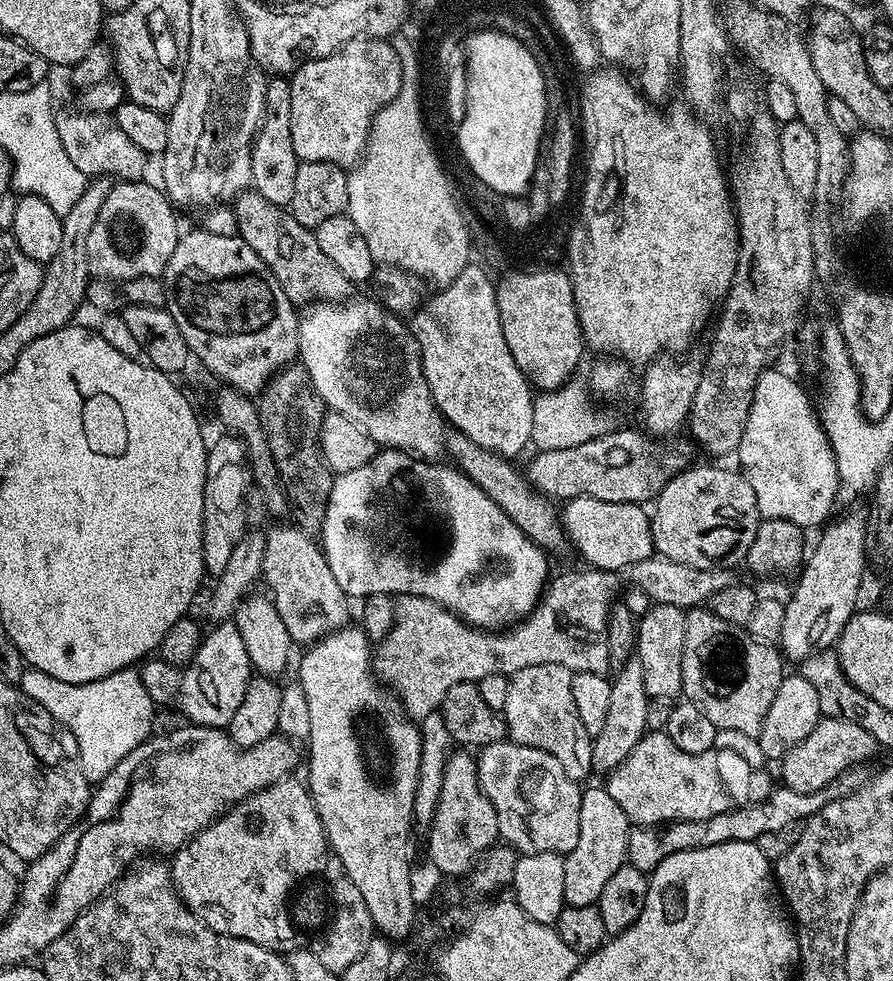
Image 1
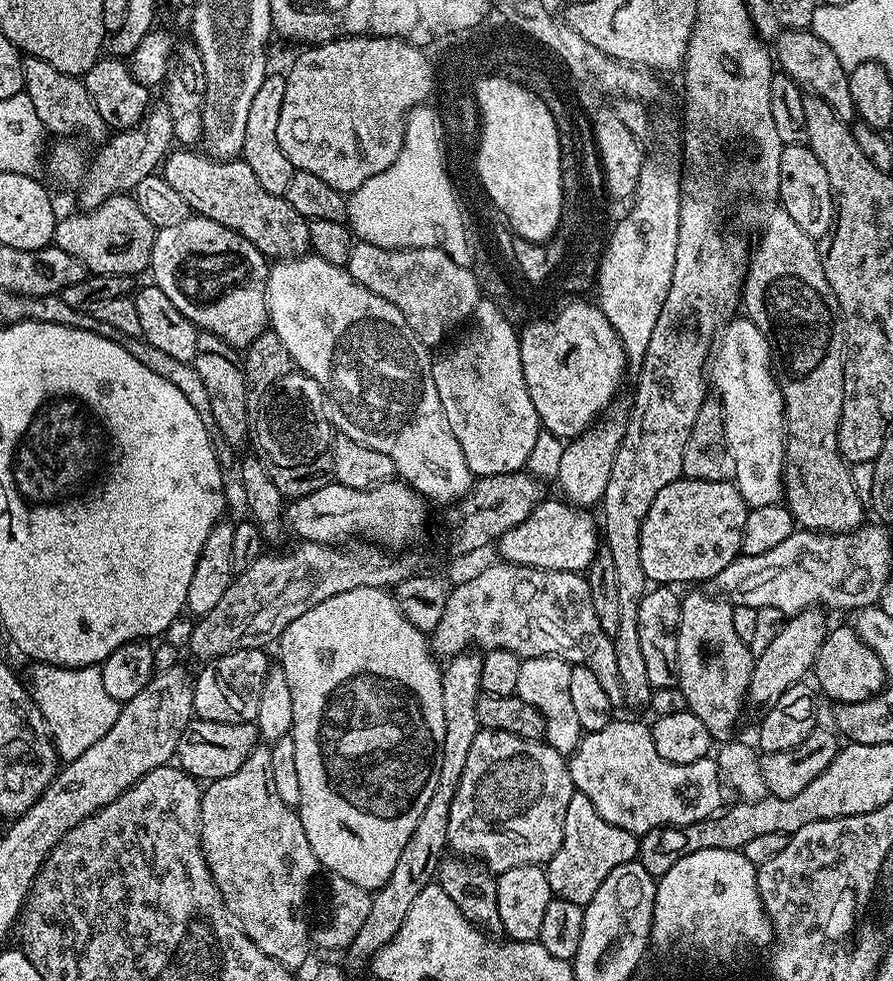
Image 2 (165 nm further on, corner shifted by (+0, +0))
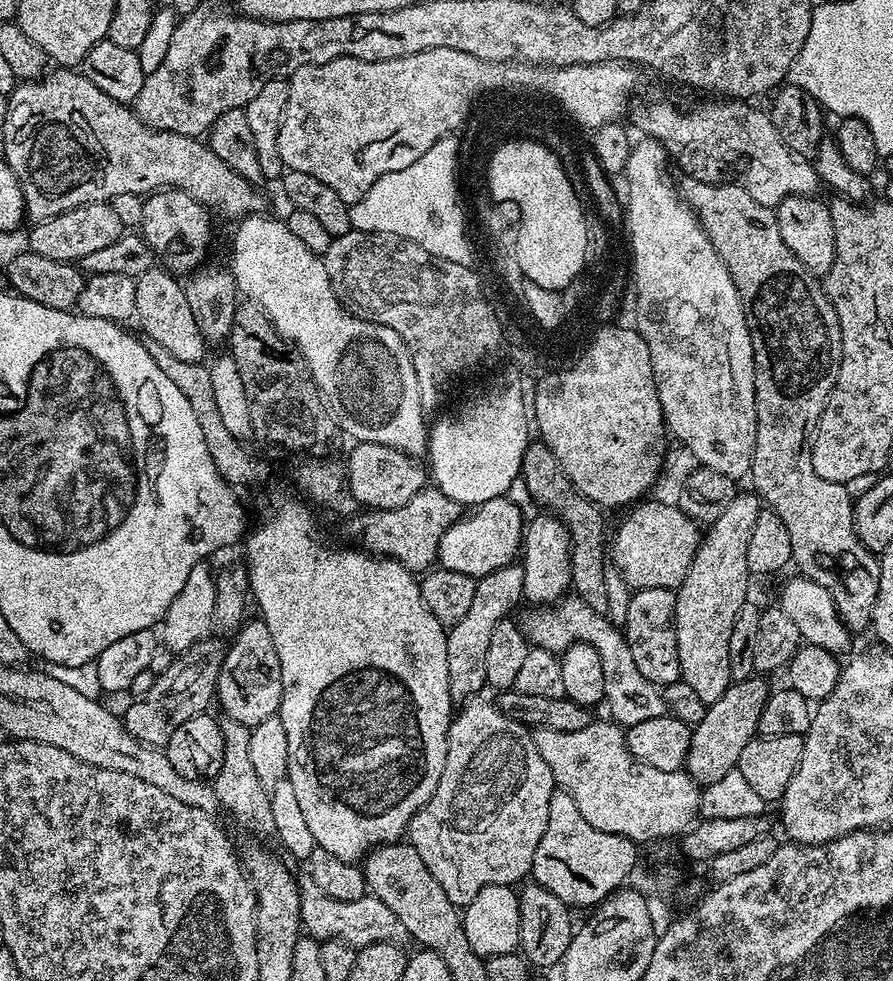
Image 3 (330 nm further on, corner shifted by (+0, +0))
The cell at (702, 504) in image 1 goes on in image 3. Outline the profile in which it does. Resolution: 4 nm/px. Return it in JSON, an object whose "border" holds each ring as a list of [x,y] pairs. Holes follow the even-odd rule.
{"border":[[[648,498],[637,503],[627,513],[629,516],[617,526],[616,537],[613,540],[611,537],[610,540],[610,564],[611,567],[620,571],[622,578],[633,590],[637,588],[671,588],[675,590],[680,587],[680,583],[686,578],[686,574],[694,562],[694,554],[702,539],[702,528],[675,503],[663,504],[660,500],[652,499]]]}

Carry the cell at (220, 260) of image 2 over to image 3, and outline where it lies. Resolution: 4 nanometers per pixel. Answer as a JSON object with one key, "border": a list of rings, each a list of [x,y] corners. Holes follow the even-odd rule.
{"border":[[[162,188],[143,197],[142,222],[139,231],[153,253],[162,259],[163,267],[173,274],[191,273],[209,259],[208,247],[212,244],[212,222],[209,209],[199,204],[190,194],[177,188]]]}

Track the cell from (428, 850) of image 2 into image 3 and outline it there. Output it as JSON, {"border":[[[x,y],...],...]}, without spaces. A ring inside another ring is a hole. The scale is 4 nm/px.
{"border":[[[518,562],[507,564],[494,573],[477,579],[469,611],[447,631],[447,680],[450,682],[450,694],[454,702],[473,699],[481,693],[481,689],[485,689],[486,653],[490,646],[491,632],[518,602],[523,601],[524,586],[525,572],[523,565]]]}

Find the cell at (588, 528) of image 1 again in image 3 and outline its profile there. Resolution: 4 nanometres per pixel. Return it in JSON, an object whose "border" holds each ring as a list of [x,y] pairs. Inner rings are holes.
{"border":[[[507,495],[490,498],[490,502],[475,505],[469,512],[472,513],[461,515],[454,526],[442,534],[436,558],[443,571],[479,578],[513,563],[521,555],[526,516]]]}

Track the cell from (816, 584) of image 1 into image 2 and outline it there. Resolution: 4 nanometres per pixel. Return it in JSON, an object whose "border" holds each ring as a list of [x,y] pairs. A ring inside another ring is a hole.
{"border":[[[815,606],[785,619],[782,630],[778,630],[778,638],[774,638],[770,646],[766,646],[766,654],[755,657],[748,687],[748,700],[751,703],[770,706],[775,700],[782,698],[782,694],[786,694],[790,686],[801,683],[807,677],[804,676],[807,672],[809,675],[813,671],[818,650],[830,631],[829,625],[824,625],[823,614],[825,615]]]}

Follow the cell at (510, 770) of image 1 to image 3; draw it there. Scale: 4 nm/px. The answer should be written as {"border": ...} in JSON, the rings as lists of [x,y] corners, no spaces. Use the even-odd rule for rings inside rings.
{"border":[[[469,699],[463,705],[464,712],[452,717],[446,738],[446,766],[434,794],[418,809],[408,824],[407,843],[418,850],[427,869],[438,880],[450,902],[457,906],[469,904],[482,890],[482,886],[507,884],[516,886],[523,876],[532,870],[534,850],[546,834],[546,822],[550,818],[550,798],[557,791],[556,780],[550,774],[550,766],[538,754],[532,732],[523,724],[514,722],[495,703]]]}

